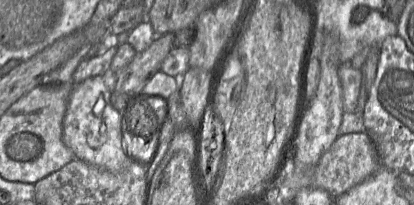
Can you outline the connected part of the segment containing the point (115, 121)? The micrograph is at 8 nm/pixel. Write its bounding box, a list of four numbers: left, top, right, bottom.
[62,76,131,172]

